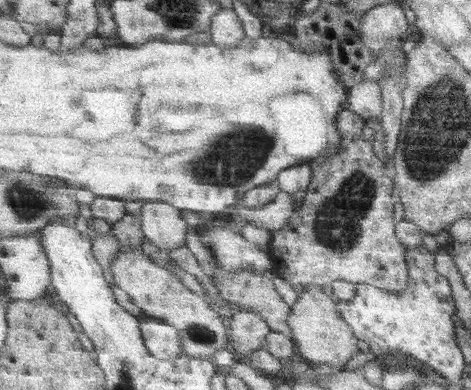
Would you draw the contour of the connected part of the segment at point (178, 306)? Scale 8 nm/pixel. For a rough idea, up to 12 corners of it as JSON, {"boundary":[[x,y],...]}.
{"boundary":[[121,251],[114,283],[179,329],[190,356],[231,349],[227,319],[179,274]]}

